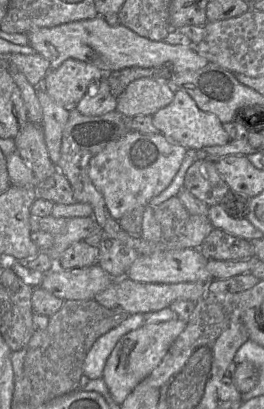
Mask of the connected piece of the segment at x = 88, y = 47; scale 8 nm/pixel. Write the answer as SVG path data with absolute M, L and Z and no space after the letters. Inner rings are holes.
M104 17L80 20L50 28L40 28L27 34L29 46L50 62L51 69L59 68L67 59L76 59L94 65L105 73L124 68L167 67L175 74L196 71L209 62L200 56L194 46L171 45L164 41L152 41L141 37L119 24L110 26Z

